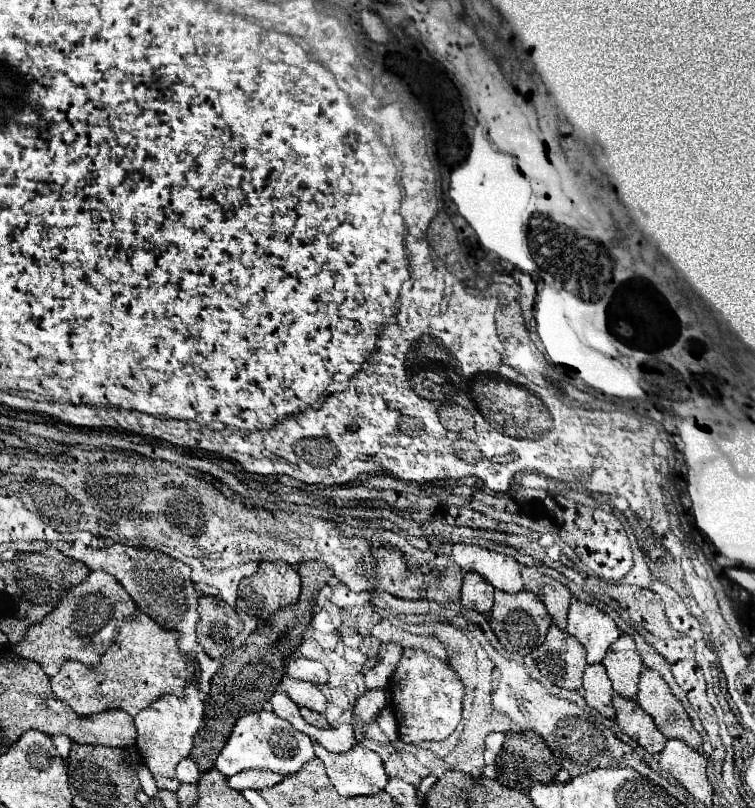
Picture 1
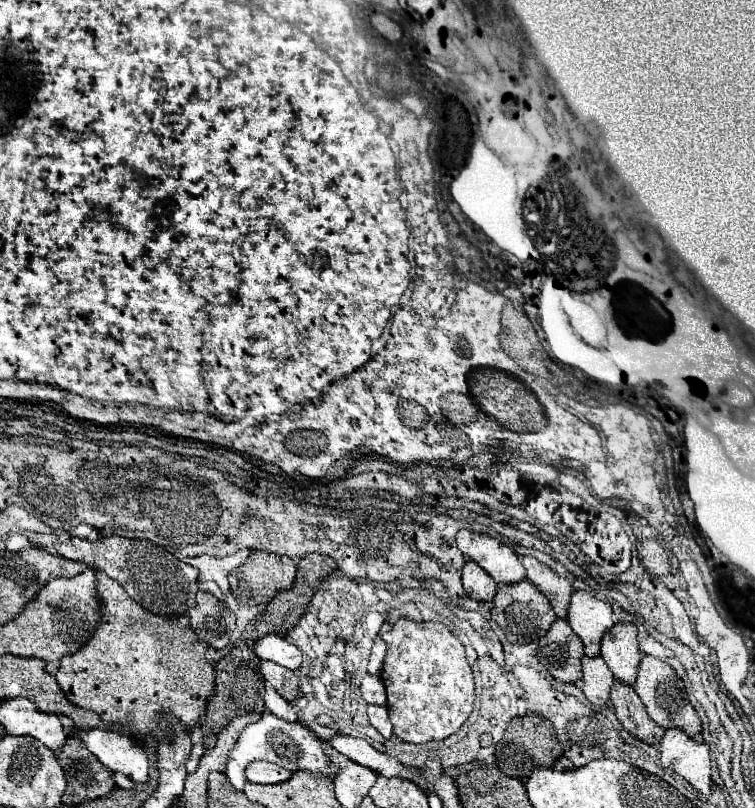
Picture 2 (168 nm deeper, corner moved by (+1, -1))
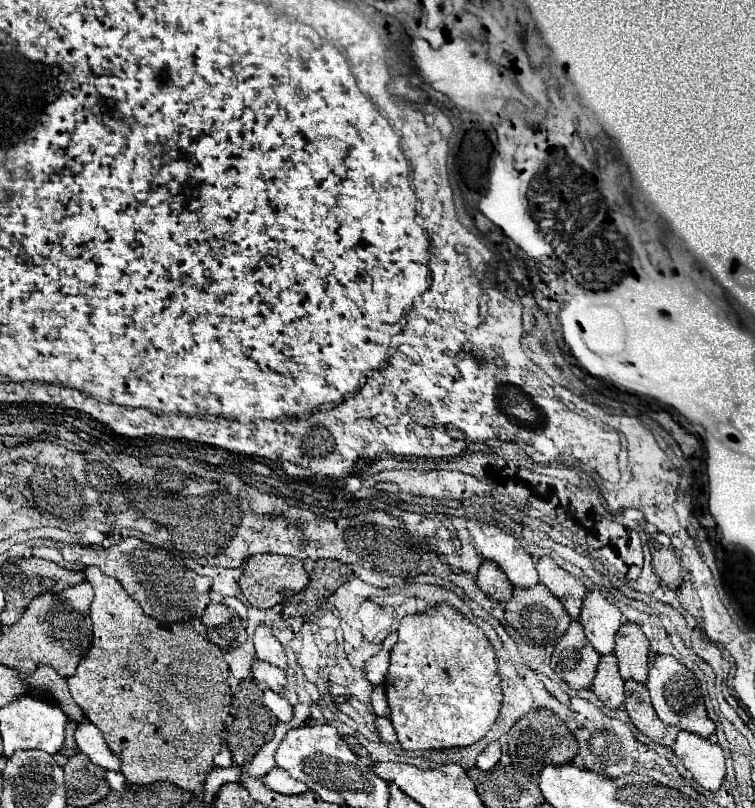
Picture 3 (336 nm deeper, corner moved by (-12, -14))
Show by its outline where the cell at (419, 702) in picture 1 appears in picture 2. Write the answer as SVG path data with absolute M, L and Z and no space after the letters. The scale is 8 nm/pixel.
M399 618L393 628L383 636L387 644L387 654L381 670L381 678L387 690L387 708L393 724L393 734L405 742L429 742L443 740L455 734L461 724L469 718L473 710L473 670L465 658L465 648L459 638L441 622L413 622Z

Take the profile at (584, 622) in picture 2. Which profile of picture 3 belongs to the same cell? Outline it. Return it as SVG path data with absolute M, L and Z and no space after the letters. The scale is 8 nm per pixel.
M590 591L586 595L580 613L580 623L588 641L600 655L610 655L614 651L614 635L622 625L620 619L620 609L608 603L600 591Z

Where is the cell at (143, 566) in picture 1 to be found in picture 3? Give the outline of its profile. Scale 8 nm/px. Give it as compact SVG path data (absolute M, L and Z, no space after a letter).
M126 537L110 549L64 547L62 555L70 563L80 563L84 567L96 565L104 575L118 579L120 585L128 591L128 595L136 599L148 615L156 617L162 623L182 623L190 619L200 619L210 603L208 591L212 585L212 577L198 575L196 571L188 569L180 557L152 543L144 543L138 537Z

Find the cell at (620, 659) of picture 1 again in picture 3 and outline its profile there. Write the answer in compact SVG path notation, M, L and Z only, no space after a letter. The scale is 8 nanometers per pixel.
M624 623L616 633L616 657L622 679L646 683L648 673L648 639L634 623Z

